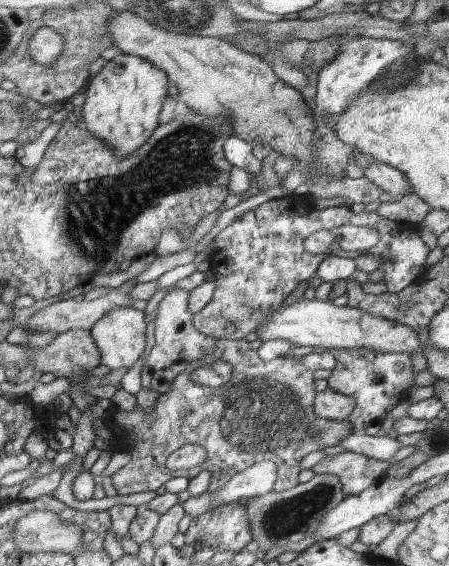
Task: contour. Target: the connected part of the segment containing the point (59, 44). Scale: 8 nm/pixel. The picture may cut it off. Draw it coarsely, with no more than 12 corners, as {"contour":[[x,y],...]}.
{"contour":[[52,27],[30,38],[29,54],[51,66],[63,50],[63,36]]}

